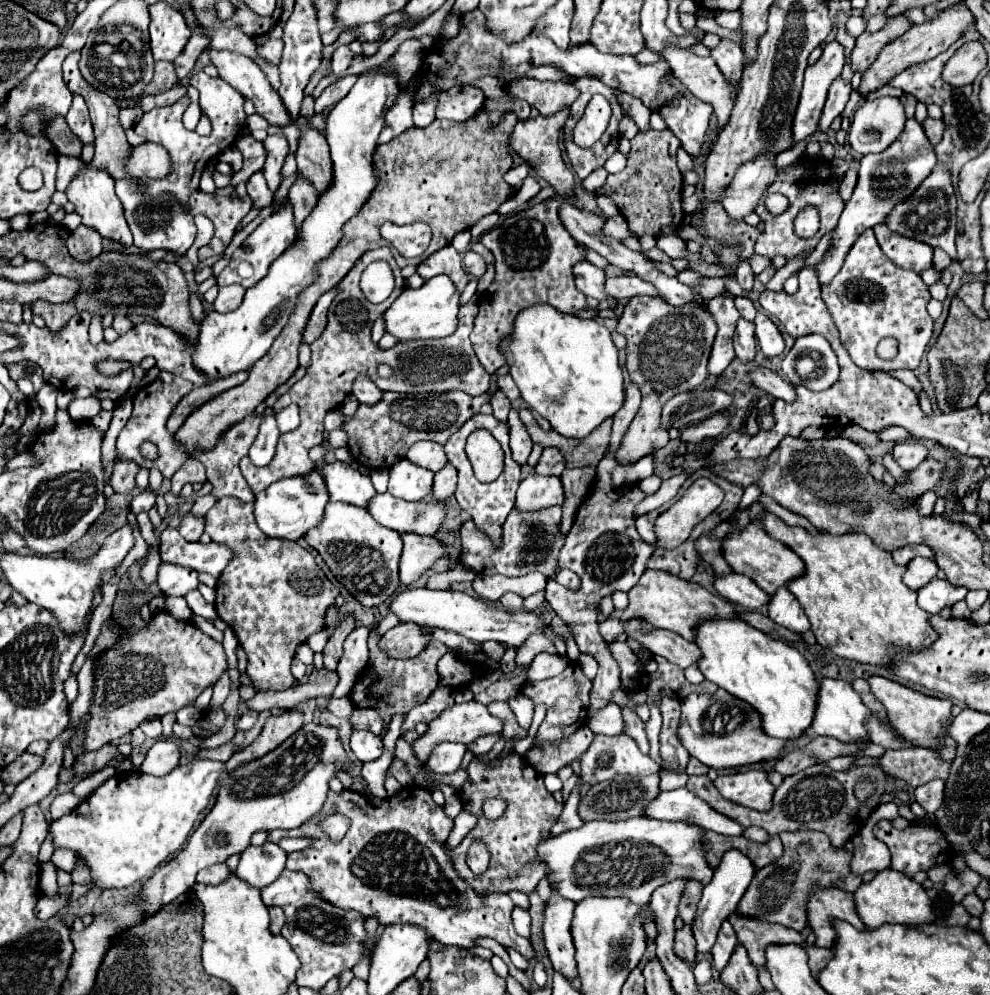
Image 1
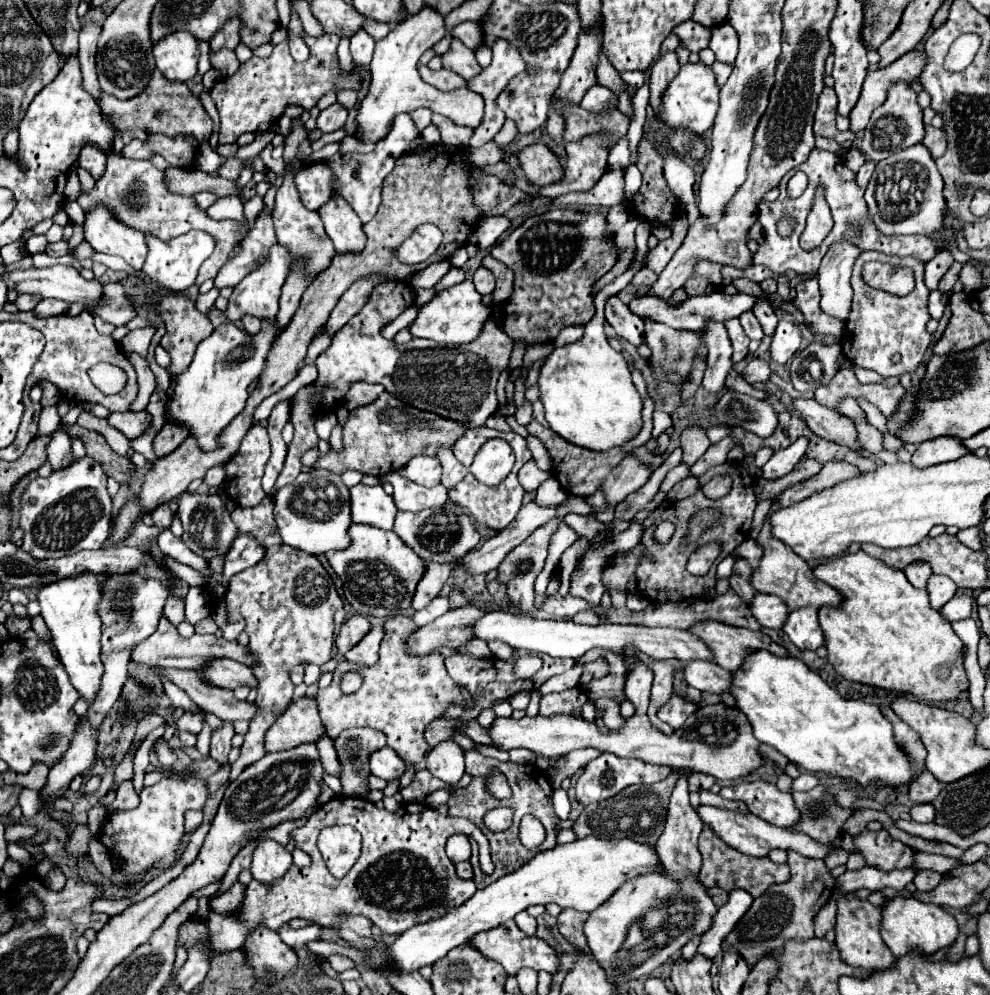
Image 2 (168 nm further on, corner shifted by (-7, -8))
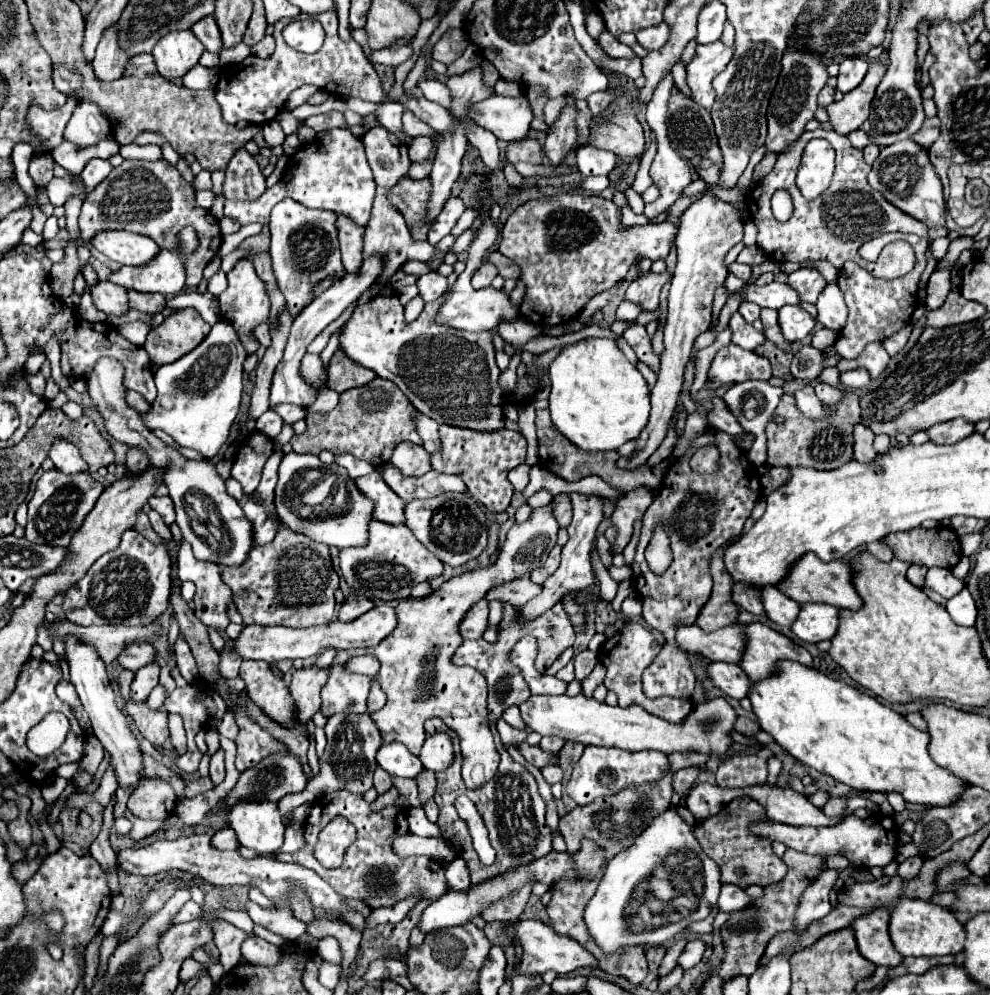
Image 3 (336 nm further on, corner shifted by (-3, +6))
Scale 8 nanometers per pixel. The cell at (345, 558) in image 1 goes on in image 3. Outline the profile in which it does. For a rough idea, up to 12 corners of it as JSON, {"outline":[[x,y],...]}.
{"outline":[[372,520],[368,546],[340,550],[358,594],[404,600],[444,564],[408,526]]}

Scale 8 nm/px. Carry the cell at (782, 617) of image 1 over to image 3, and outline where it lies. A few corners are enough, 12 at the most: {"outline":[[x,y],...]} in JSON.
{"outline":[[802,604],[792,632],[810,644],[832,640],[840,610]]}

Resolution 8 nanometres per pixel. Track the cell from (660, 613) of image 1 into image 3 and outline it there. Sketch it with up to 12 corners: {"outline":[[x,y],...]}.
{"outline":[[748,624],[740,662],[752,682],[770,678],[780,660],[808,668],[804,646],[766,624]]}

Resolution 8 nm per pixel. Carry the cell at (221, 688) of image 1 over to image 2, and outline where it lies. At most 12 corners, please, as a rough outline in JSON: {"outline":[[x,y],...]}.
{"outline":[[222,722],[212,732],[210,756],[220,764],[228,762],[234,726]]}

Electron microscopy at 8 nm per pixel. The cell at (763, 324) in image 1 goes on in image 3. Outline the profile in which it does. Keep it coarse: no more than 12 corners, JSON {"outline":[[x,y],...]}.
{"outline":[[802,306],[778,310],[786,340],[814,332],[816,320]]}

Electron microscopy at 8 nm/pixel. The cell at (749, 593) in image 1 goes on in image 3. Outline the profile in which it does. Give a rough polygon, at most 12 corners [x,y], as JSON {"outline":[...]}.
{"outline":[[762,588],[766,616],[792,626],[800,604],[778,588]]}

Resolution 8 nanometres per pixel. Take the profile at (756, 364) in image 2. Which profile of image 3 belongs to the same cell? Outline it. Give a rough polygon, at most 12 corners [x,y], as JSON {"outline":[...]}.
{"outline":[[736,344],[718,350],[708,388],[770,380],[764,356]]}

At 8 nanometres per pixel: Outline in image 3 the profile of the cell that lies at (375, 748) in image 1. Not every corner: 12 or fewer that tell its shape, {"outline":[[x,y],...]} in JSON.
{"outline":[[384,744],[376,762],[400,778],[416,778],[424,766],[406,746]]}

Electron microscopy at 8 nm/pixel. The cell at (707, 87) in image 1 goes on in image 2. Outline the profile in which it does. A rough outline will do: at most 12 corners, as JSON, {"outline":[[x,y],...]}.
{"outline":[[720,62],[712,64],[716,84],[722,86],[728,80],[732,68]]}

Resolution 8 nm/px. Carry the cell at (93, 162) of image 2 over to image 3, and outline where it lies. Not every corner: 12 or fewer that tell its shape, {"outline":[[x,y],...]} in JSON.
{"outline":[[106,160],[86,162],[82,176],[92,192],[110,174]]}

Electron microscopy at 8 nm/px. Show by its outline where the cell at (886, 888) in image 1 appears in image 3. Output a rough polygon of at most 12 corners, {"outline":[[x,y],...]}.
{"outline":[[900,902],[890,938],[902,956],[958,954],[966,932],[950,910]]}

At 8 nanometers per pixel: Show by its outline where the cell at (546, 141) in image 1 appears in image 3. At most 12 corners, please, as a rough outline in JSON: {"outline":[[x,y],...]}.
{"outline":[[532,140],[506,146],[510,164],[542,164],[542,146]]}

